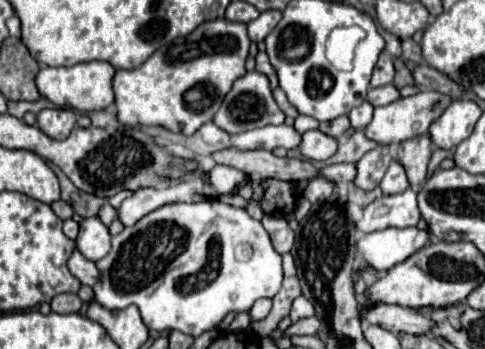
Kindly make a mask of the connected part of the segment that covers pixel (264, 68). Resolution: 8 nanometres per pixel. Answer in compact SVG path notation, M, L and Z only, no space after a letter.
M260 50L260 52L256 54L256 70L258 70L260 74L266 74L266 76L268 76L268 80L270 80L270 86L272 86L272 88L276 88L276 86L278 86L276 72L274 72L272 64L268 62L268 56L266 56L266 52L264 52L264 50Z

